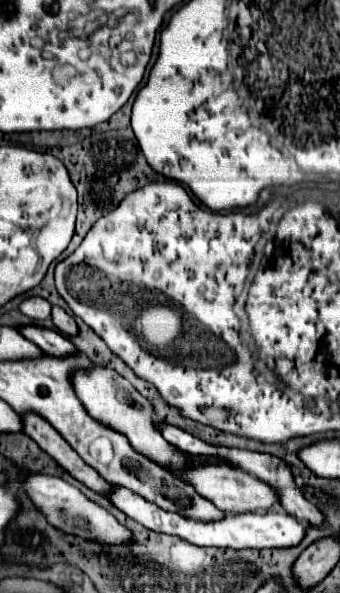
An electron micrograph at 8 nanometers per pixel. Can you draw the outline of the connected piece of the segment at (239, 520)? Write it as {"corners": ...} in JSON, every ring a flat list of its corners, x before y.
{"corners":[[113,485,105,497,119,509,123,511,129,519,141,523,143,527,159,533,169,533,177,535,181,539,187,539,193,545,201,547,223,547,223,549,269,549,269,547,291,547,297,545,303,535,305,527,297,523,291,515,283,511,253,511,253,513,225,513,223,519,217,521,197,521,191,517,185,517,181,513,171,513,165,509,159,509,155,503,143,499,137,493,129,493,129,489,121,485]]}

